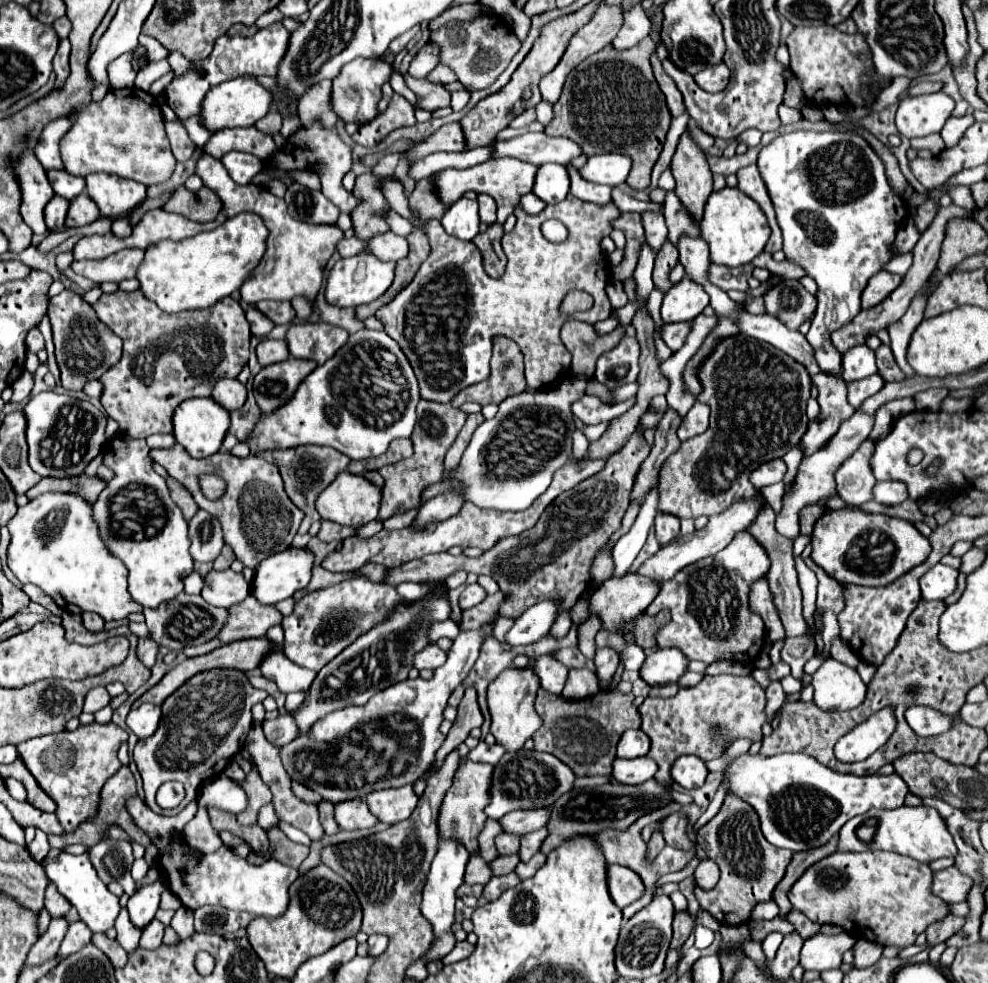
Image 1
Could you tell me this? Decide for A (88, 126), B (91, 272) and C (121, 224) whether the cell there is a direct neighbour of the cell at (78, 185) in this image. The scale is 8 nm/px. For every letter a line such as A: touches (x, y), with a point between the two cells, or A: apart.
A: touches (72, 174)
B: apart
C: apart

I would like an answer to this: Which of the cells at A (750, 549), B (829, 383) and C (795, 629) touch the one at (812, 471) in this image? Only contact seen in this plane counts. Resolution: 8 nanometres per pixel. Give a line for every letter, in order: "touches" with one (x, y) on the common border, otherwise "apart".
A: apart
B: touches (831, 437)
C: touches (779, 532)

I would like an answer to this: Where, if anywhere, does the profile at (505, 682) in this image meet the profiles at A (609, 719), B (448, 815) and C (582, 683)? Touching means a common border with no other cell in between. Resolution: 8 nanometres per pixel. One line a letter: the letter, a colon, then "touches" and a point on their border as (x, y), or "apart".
A: touches (537, 714)
B: apart
C: apart

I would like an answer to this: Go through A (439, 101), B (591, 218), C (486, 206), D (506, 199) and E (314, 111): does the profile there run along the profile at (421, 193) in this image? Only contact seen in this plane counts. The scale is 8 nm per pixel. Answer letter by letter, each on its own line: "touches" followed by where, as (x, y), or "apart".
A: apart
B: touches (418, 215)
C: apart
D: touches (435, 193)
E: apart

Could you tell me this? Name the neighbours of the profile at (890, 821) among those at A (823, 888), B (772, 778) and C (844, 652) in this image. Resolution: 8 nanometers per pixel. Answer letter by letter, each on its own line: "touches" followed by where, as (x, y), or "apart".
A: touches (885, 850)
B: touches (868, 810)
C: apart

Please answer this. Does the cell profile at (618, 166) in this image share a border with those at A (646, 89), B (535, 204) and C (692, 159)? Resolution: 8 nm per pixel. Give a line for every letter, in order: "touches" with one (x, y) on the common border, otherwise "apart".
A: touches (624, 155)
B: apart
C: apart

